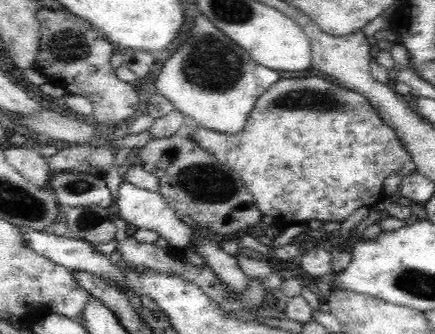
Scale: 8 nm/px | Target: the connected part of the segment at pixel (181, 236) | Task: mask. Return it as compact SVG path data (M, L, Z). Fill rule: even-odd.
M126 179L119 185L116 203L119 207L118 217L124 219L129 225L138 229L151 229L167 240L171 247L185 249L193 239L193 230L187 219L182 218L173 208L169 207L167 200L160 192L143 191L140 187L129 183Z

